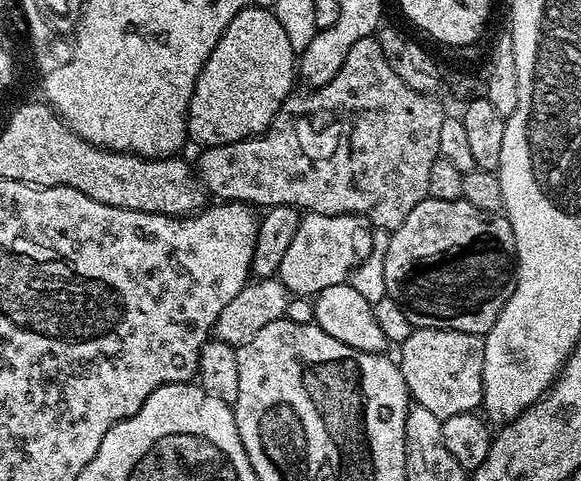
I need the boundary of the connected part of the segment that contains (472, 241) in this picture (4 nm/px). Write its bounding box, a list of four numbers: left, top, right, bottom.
[379,198,517,337]

